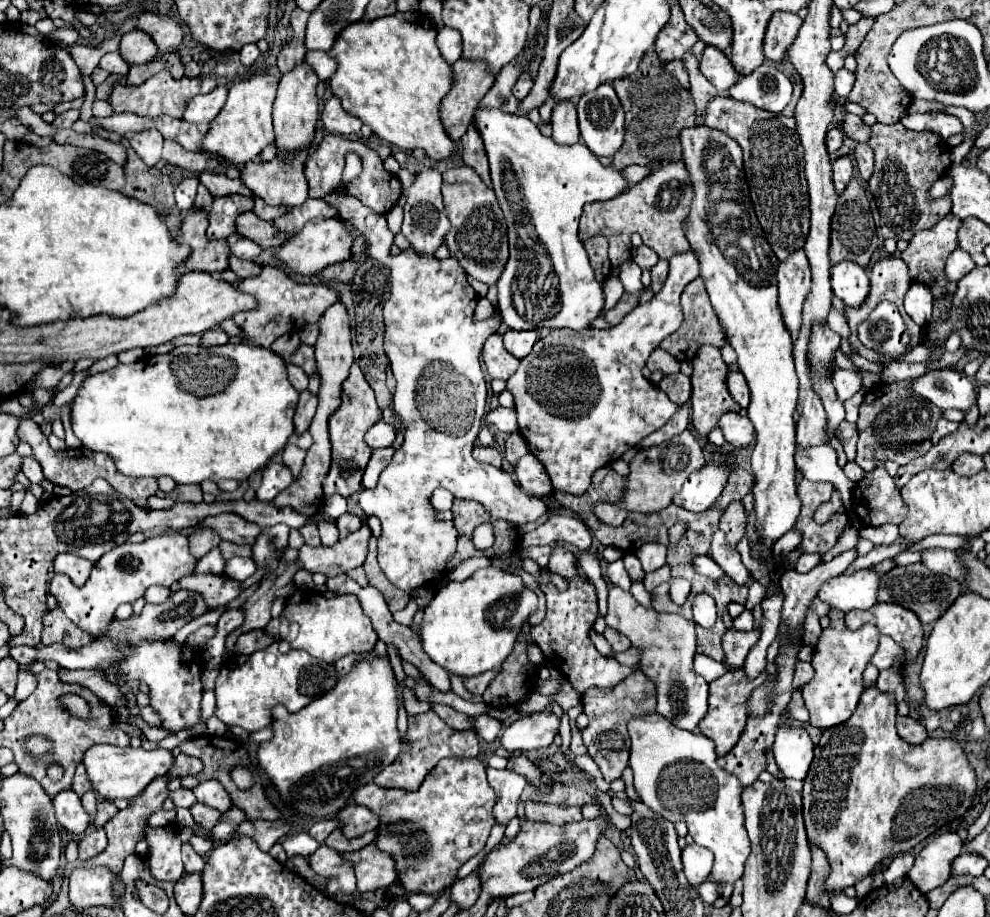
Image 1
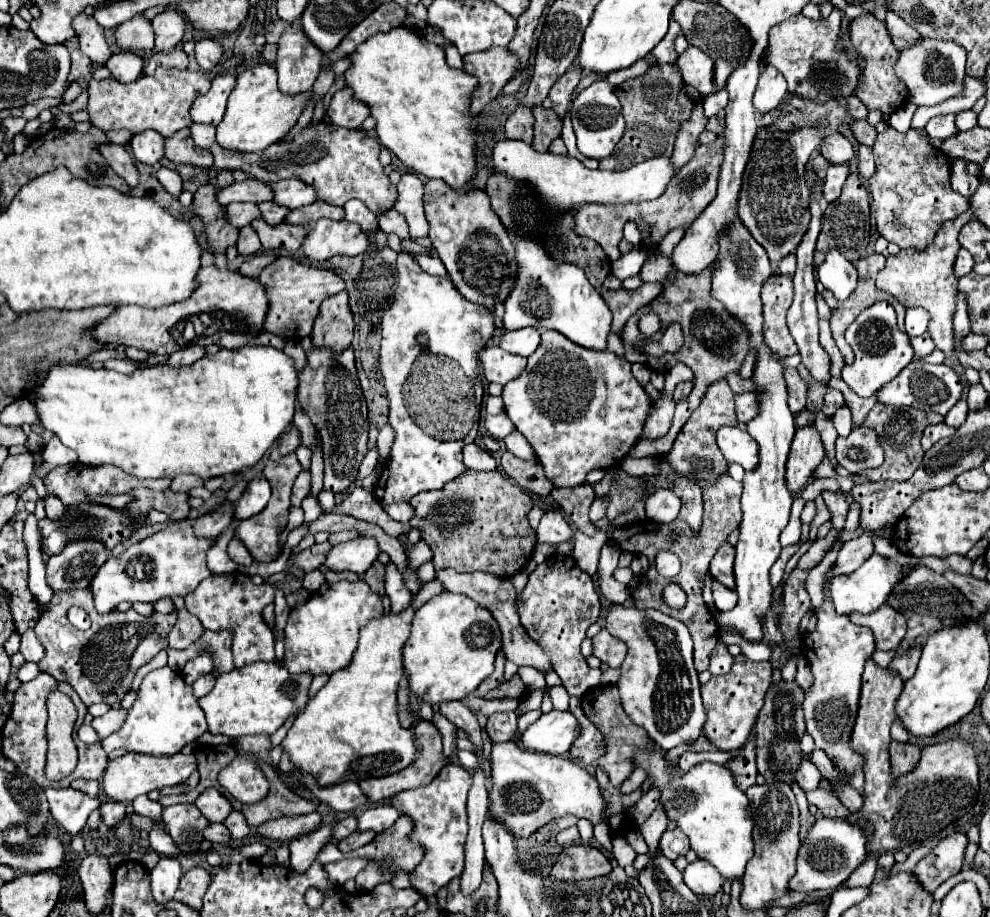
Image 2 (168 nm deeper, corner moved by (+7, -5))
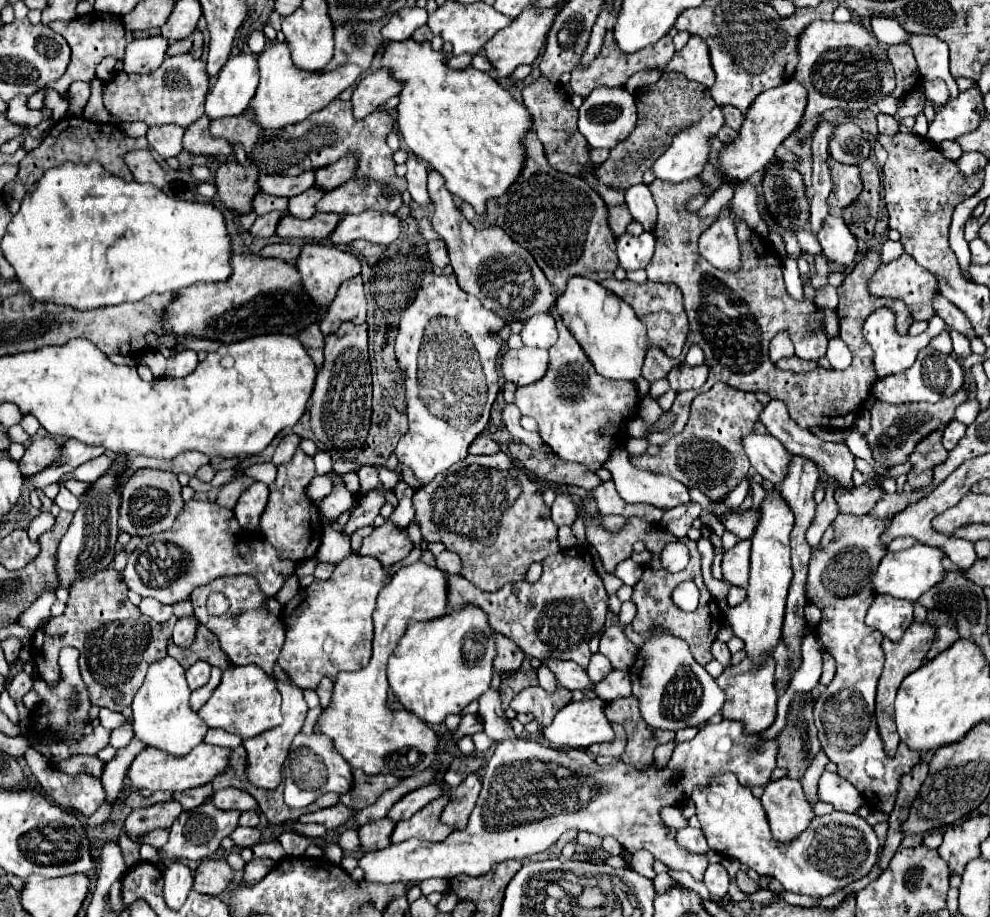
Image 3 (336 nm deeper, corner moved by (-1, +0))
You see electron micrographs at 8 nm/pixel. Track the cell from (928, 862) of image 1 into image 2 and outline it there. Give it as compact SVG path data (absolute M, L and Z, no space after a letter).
M956 832L952 836L946 836L928 856L924 856L916 864L912 874L926 892L934 892L944 880L960 872L966 844L968 844L966 834Z

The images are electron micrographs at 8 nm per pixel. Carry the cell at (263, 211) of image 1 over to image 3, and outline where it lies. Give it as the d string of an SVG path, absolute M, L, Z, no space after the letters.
M312 187L308 193L300 193L296 197L290 199L288 203L288 213L300 219L308 219L316 213L316 203L324 197L324 191L320 191L318 187Z

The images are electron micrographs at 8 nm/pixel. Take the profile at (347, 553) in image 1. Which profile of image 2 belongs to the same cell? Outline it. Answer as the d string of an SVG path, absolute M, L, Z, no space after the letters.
M356 538L352 542L344 542L344 544L336 544L332 546L332 550L326 556L326 562L322 564L328 570L334 572L356 572L356 574L364 574L370 564L378 558L380 548L376 544L374 538Z

